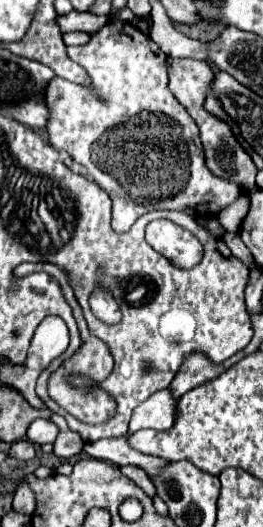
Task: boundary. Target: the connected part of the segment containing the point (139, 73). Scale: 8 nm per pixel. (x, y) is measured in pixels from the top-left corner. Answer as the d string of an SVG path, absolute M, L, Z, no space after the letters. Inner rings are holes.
M109 22L99 32L91 34L91 40L85 46L67 46L67 56L85 68L91 82L87 86L77 86L75 82L67 82L57 76L53 78L53 82L49 82L49 86L45 88L45 100L49 106L49 142L55 150L65 150L75 162L83 164L93 176L93 180L111 196L111 226L115 232L127 232L133 222L149 208L187 212L197 210L197 218L211 218L231 206L239 196L243 196L241 186L237 186L237 182L217 178L205 166L199 128L189 116L189 112L175 100L175 96L167 88L167 56L147 34L143 34L129 22ZM163 170L173 174L169 178L151 176Z

